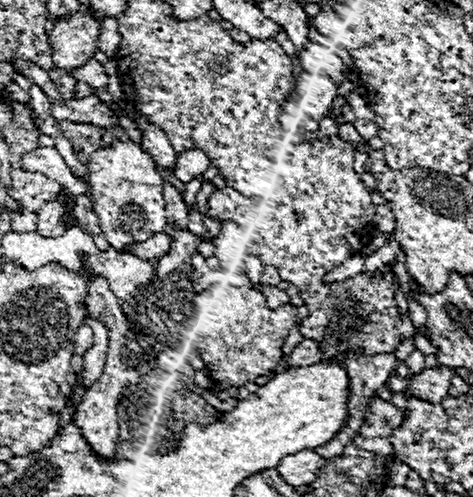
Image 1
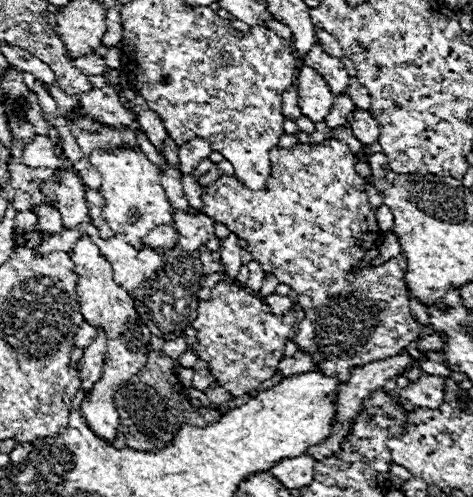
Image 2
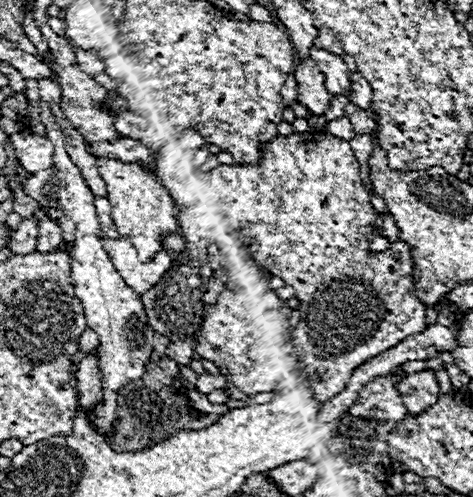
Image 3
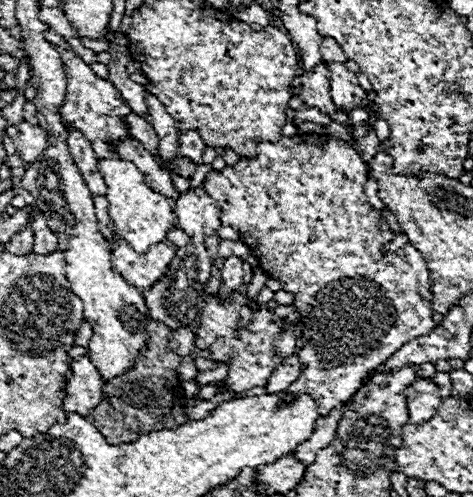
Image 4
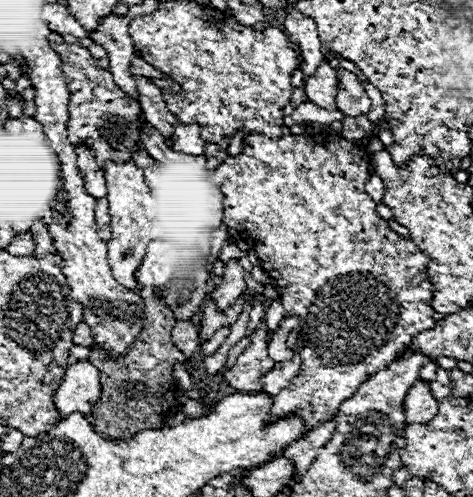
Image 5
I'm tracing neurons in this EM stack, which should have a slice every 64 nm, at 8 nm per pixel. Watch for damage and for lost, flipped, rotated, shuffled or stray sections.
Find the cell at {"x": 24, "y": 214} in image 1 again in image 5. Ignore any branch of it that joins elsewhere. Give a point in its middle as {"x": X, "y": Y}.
{"x": 22, "y": 245}

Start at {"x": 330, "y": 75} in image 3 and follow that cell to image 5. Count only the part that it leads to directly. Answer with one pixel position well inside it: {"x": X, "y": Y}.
{"x": 351, "y": 99}

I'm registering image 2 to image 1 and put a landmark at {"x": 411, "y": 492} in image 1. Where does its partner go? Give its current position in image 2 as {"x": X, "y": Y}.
{"x": 409, "y": 496}

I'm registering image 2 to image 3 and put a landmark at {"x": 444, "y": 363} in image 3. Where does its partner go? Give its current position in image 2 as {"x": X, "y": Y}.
{"x": 447, "y": 368}

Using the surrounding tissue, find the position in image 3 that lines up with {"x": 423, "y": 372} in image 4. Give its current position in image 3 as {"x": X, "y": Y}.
{"x": 420, "y": 367}

